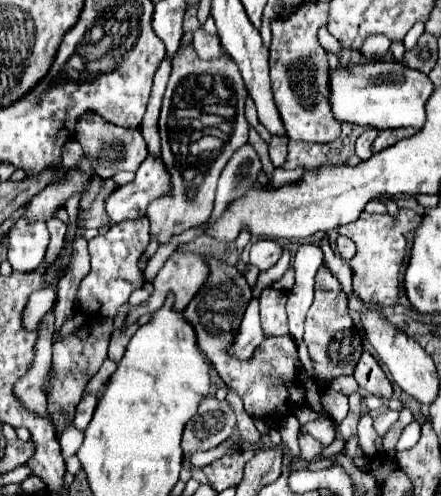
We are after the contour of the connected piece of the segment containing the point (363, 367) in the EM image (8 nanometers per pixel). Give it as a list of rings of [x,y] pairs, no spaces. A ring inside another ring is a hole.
[[[364,352],[362,354],[362,358],[360,358],[354,374],[356,374],[356,380],[358,378],[362,380],[358,384],[360,384],[360,388],[364,392],[374,394],[374,396],[380,396],[384,400],[390,400],[392,398],[392,384],[386,378],[386,374],[384,374],[382,366],[378,364],[378,360],[370,352]],[[360,372],[362,372],[362,378],[360,378]]]

